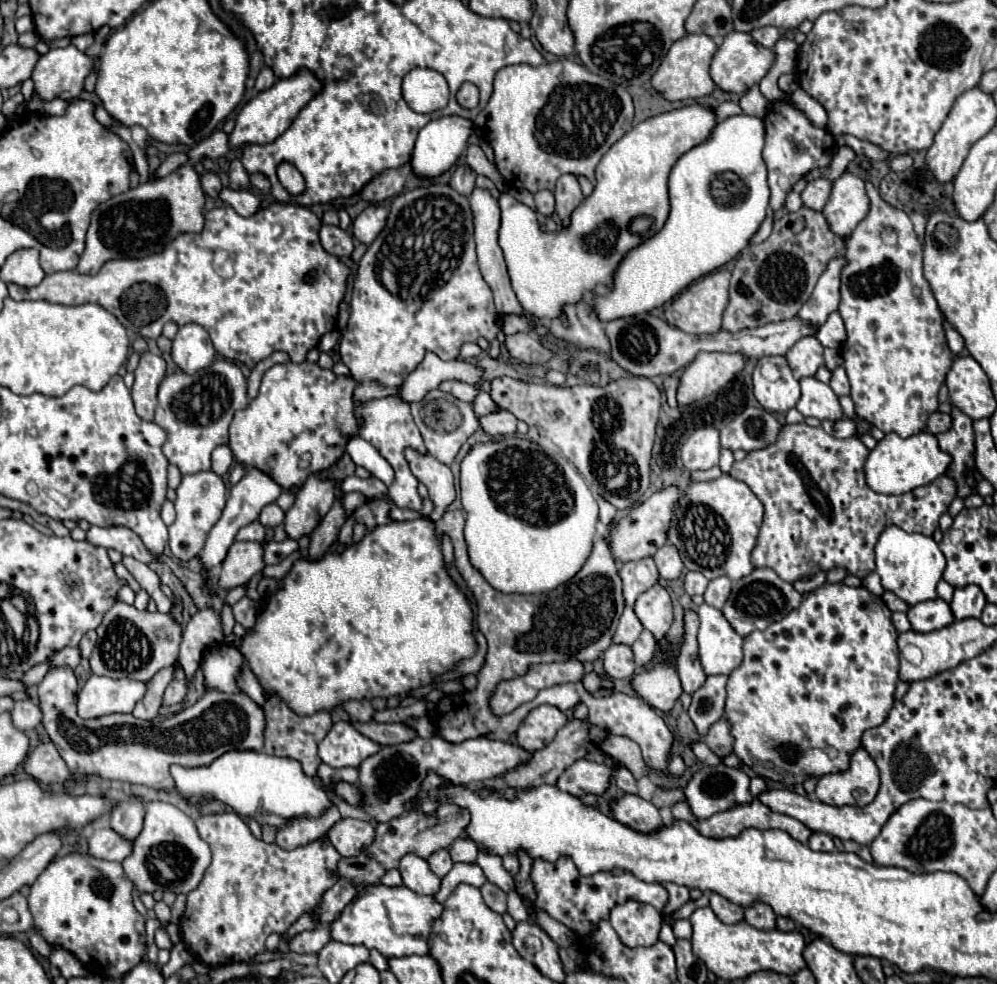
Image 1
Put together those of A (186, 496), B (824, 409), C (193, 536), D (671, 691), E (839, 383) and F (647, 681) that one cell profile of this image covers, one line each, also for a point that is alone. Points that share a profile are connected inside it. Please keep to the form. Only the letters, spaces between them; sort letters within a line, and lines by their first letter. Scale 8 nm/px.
A C
B
D F
E

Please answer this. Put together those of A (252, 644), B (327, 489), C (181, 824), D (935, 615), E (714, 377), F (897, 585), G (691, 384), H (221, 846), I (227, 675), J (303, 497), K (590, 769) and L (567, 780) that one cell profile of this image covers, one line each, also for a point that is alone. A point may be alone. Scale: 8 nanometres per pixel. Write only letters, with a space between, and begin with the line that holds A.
A
B J
C
D
E G
F
H
I
K L

